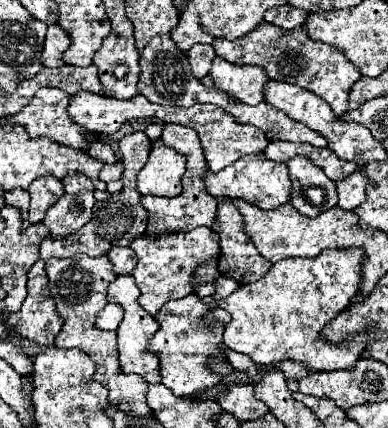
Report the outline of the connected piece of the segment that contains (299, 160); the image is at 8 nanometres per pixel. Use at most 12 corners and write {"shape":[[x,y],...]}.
{"shape":[[293,157],[291,205],[305,217],[337,205],[335,183]]}

